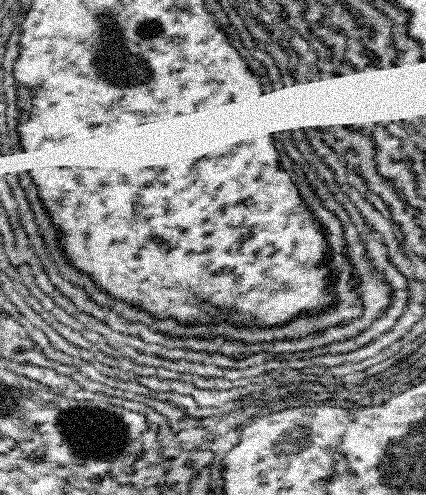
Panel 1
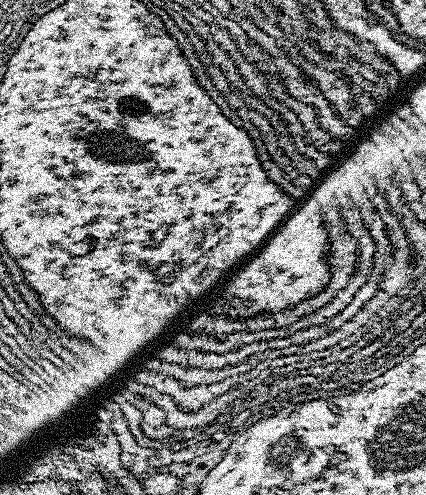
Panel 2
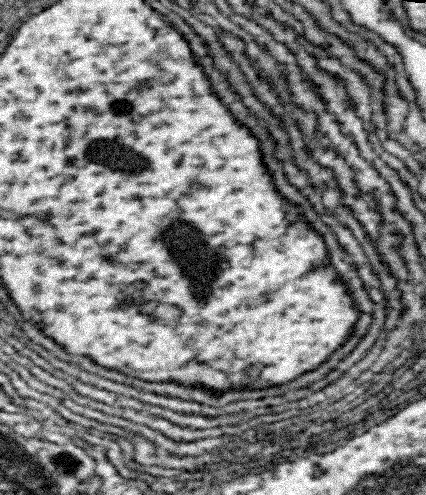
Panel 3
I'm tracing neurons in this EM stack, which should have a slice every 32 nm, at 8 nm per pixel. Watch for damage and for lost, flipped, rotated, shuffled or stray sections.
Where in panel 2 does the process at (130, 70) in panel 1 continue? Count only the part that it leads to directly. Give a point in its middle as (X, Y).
(147, 211)

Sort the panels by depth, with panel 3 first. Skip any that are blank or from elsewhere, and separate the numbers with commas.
3, 2, 1

